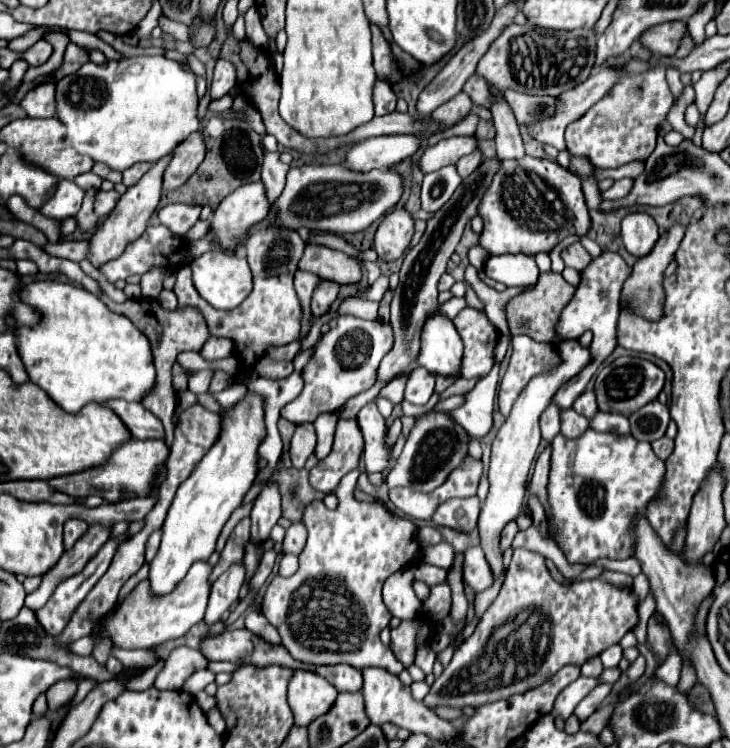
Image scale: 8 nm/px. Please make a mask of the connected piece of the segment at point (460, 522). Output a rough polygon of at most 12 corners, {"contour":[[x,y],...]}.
{"contour":[[478,497],[450,499],[432,523],[460,533],[476,529]]}

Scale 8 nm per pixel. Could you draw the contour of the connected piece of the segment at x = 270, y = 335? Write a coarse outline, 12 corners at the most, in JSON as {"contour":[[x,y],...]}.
{"contour":[[290,229],[252,235],[254,289],[230,311],[200,299],[178,269],[178,305],[198,307],[242,369],[300,335],[292,277],[304,241]]}

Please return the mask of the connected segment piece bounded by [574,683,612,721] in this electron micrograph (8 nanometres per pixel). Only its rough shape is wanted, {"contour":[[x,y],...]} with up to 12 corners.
{"contour":[[610,683],[598,685],[574,713],[584,721],[606,701]]}

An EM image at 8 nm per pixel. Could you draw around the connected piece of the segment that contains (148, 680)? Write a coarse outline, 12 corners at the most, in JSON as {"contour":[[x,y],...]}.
{"contour":[[160,659],[140,677],[132,679],[126,689],[143,691],[152,687],[165,660]]}

